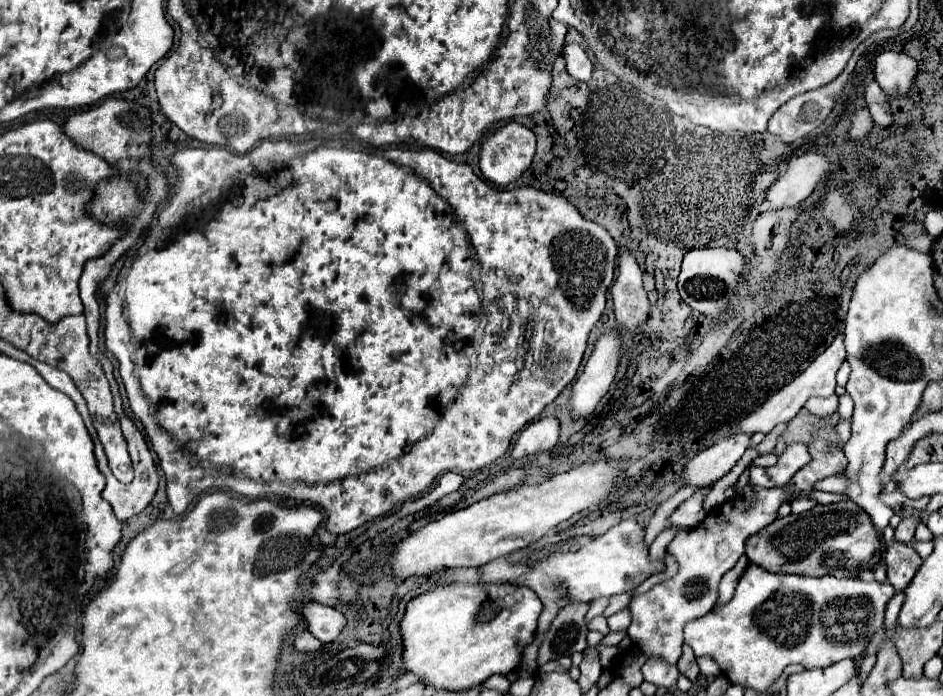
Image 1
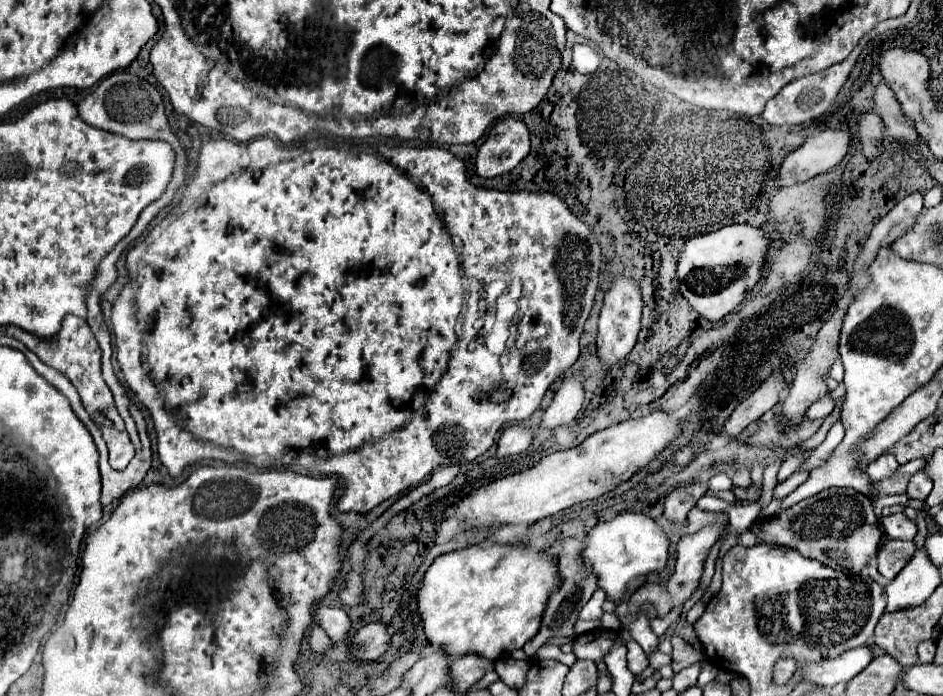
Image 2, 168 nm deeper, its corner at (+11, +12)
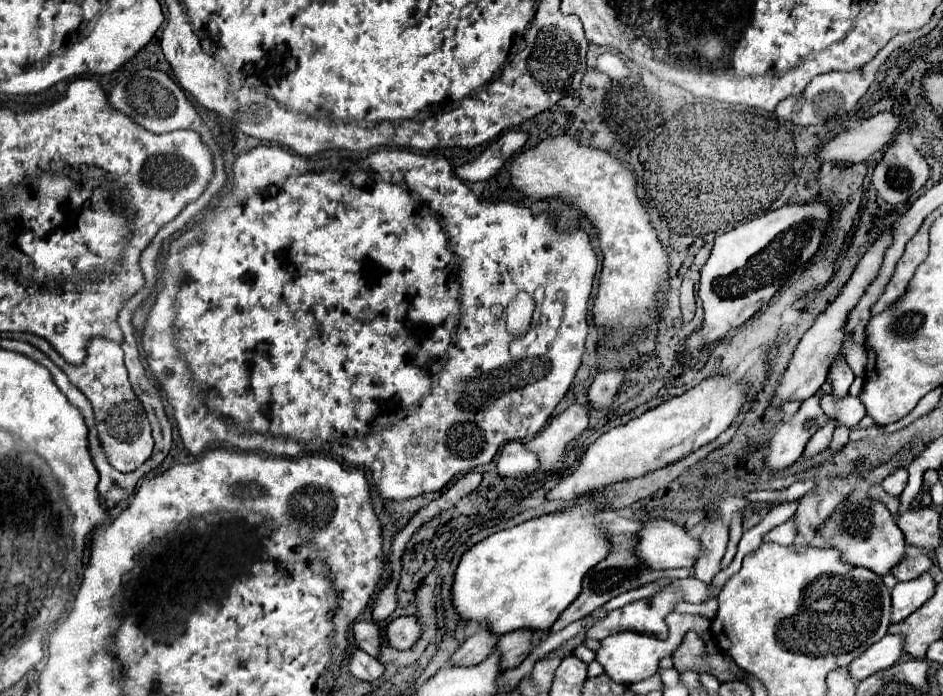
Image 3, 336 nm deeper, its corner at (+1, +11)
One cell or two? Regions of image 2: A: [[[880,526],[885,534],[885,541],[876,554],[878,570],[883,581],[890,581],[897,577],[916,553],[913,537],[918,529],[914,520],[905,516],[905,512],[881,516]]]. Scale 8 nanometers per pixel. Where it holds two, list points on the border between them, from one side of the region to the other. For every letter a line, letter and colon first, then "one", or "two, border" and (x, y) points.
A: two, border (885, 539), (898, 538), (912, 542)

